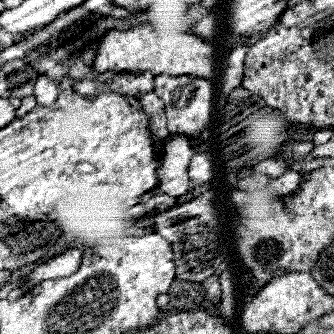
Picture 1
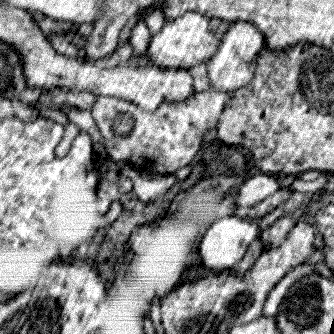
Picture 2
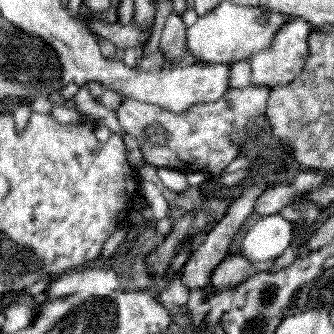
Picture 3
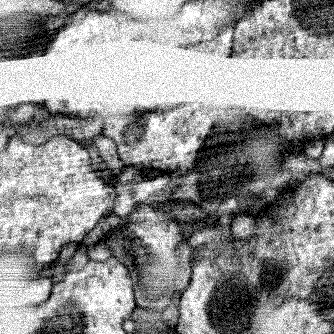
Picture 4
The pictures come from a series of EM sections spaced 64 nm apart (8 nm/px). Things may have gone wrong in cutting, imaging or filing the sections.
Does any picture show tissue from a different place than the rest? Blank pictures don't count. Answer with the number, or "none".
none

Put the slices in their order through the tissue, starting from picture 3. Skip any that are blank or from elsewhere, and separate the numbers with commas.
3, 2, 1, 4

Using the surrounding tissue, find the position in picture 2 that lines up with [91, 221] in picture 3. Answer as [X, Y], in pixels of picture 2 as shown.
[45, 220]

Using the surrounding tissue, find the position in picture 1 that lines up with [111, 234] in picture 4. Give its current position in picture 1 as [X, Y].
[156, 212]

